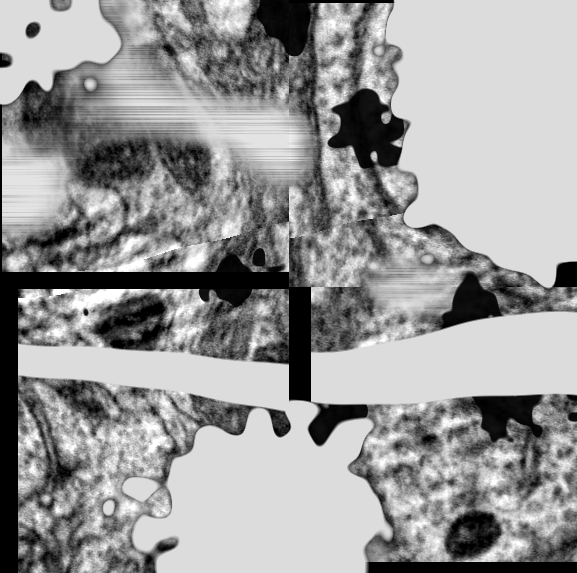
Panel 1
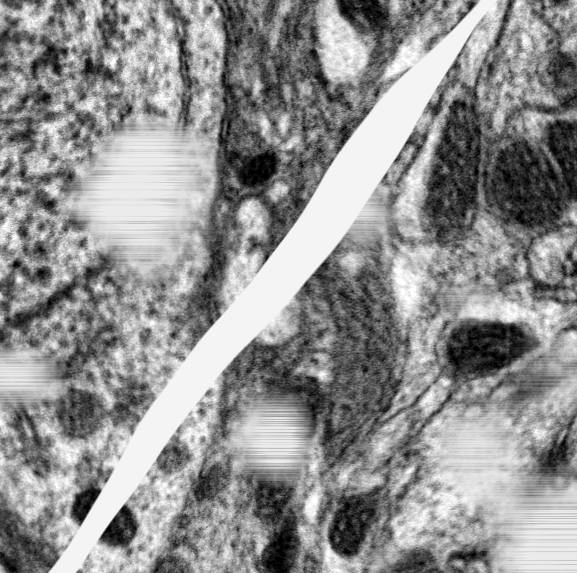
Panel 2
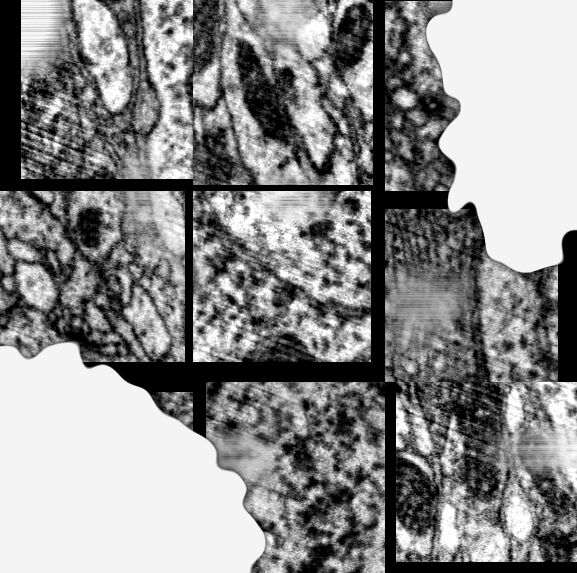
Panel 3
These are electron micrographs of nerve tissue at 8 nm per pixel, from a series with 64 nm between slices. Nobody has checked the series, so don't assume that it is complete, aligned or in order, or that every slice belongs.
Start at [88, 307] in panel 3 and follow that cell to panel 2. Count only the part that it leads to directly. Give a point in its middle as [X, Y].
[480, 388]

